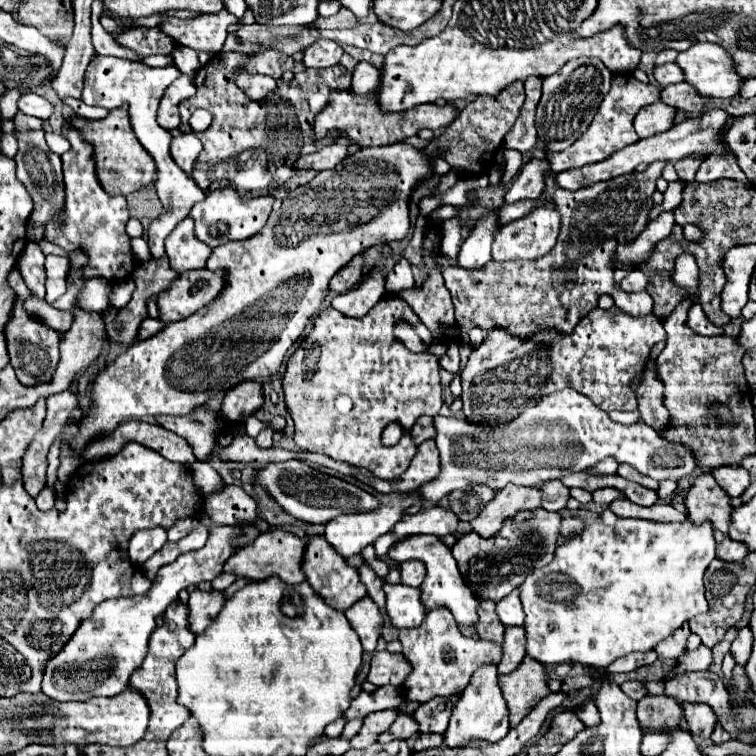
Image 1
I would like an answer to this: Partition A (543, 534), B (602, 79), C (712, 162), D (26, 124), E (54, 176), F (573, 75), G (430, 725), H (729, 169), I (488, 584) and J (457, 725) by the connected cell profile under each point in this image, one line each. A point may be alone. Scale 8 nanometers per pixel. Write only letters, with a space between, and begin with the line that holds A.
A I
B F
C H
D
E
G
J

